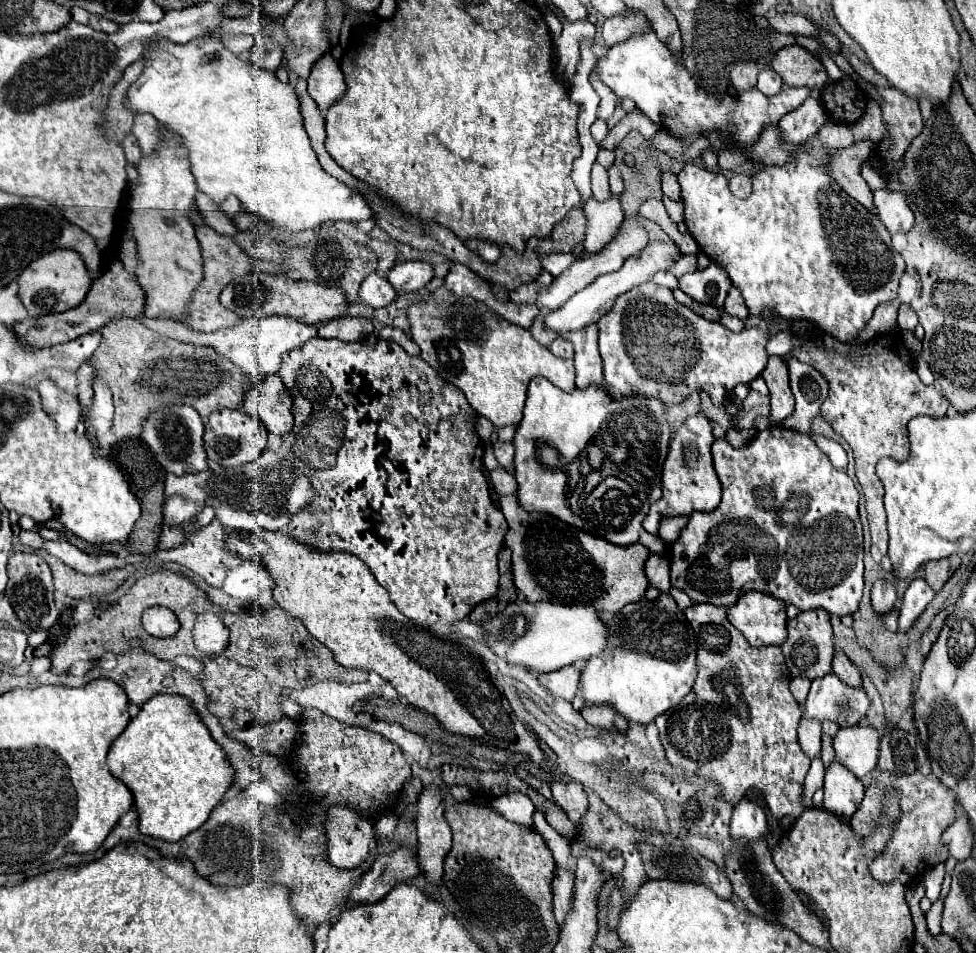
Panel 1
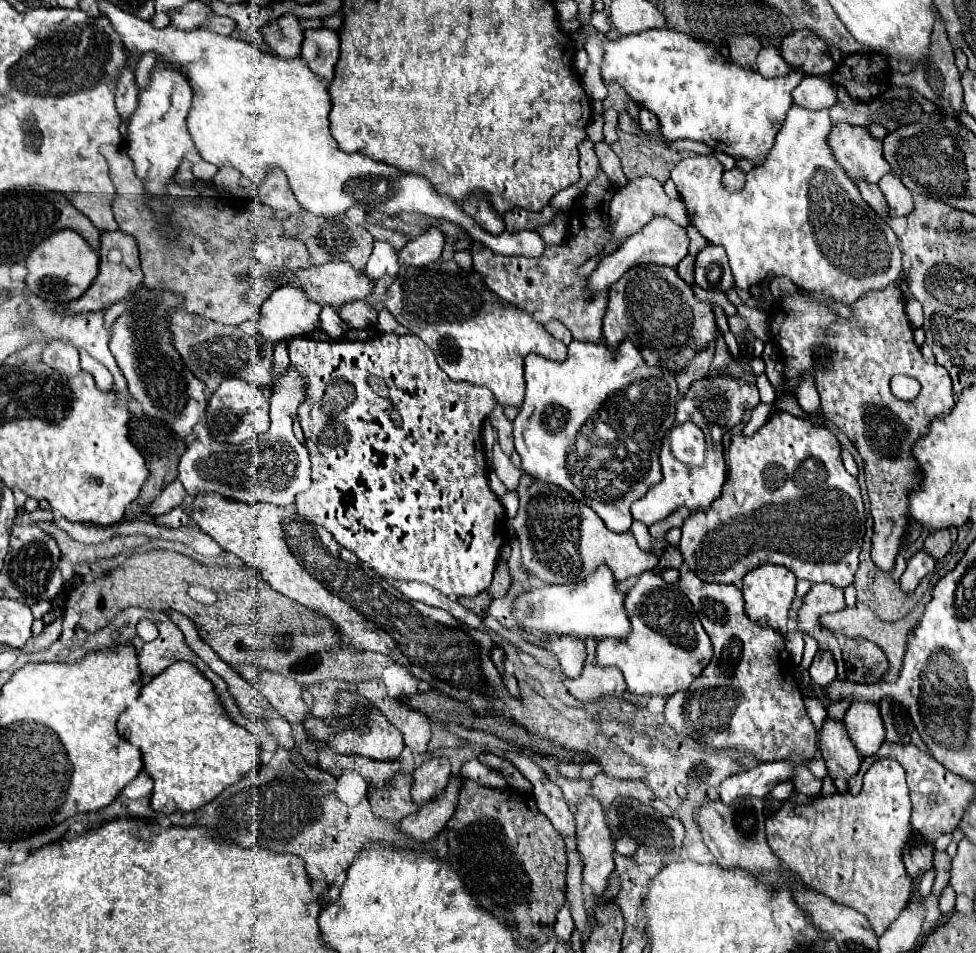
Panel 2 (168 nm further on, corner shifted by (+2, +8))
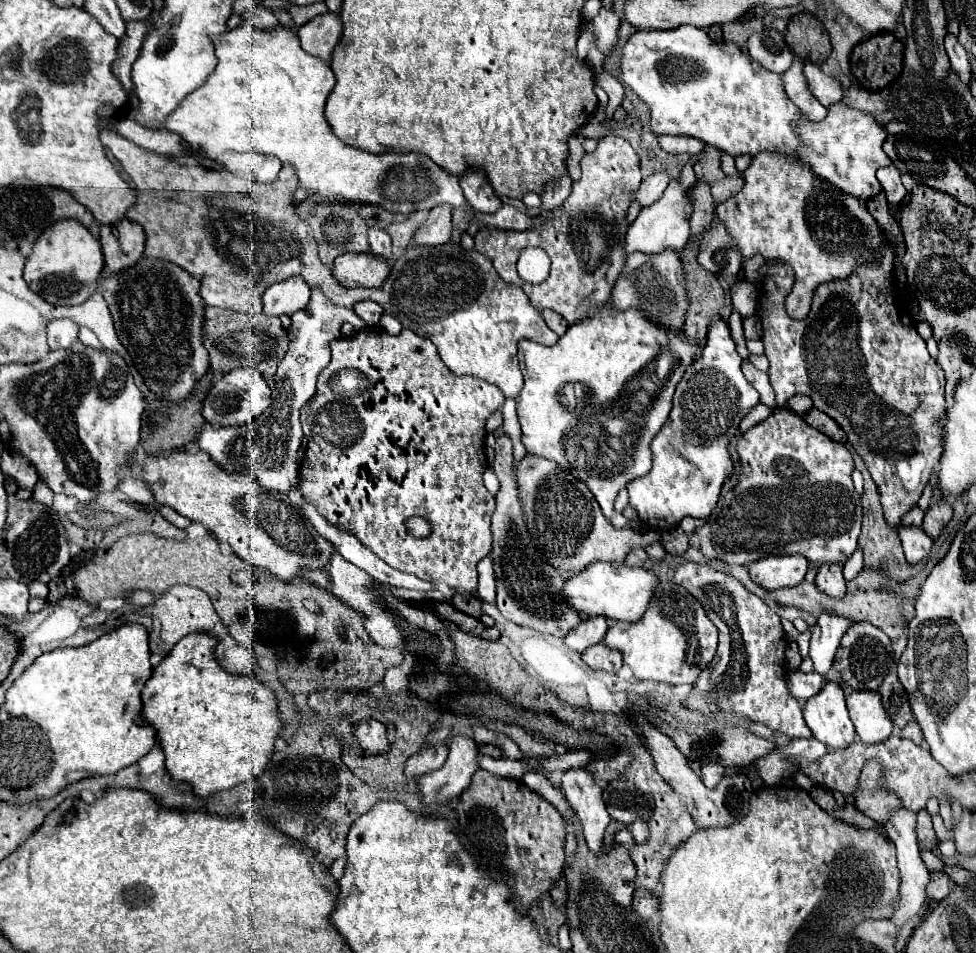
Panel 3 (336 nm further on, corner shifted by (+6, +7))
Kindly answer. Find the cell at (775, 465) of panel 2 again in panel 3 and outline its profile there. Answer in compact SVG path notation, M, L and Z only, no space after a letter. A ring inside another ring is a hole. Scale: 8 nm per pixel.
M775 408L767 420L755 424L753 428L749 428L739 440L737 440L737 454L741 458L741 478L737 482L737 486L733 490L729 490L725 496L719 498L715 510L711 512L711 516L707 518L707 524L697 528L695 534L697 538L697 546L699 550L707 556L707 558L719 558L725 560L729 566L743 566L749 562L759 560L761 556L779 556L779 554L803 554L813 566L821 566L821 564L835 564L841 562L845 564L847 558L853 554L853 550L857 548L857 538L861 534L861 498L853 488L853 480L851 480L851 472L855 470L855 462L851 452L845 448L845 444L831 440L829 436L825 436L823 432L811 428L809 424L805 424L805 420L793 412L789 412L787 408Z

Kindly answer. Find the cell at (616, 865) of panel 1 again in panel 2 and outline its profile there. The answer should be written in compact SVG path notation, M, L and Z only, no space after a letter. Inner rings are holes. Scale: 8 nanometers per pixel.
M621 837L619 841L615 841L615 851L619 853L619 855L633 855L635 853L635 849L637 849L637 843L633 843L633 839L629 839L629 837Z

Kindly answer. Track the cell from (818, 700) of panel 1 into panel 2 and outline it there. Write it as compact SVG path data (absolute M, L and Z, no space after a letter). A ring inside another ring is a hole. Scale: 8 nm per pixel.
M817 651L811 667L809 667L809 675L813 679L813 683L819 689L827 689L835 679L837 679L837 671L835 671L835 663L831 653L827 651Z

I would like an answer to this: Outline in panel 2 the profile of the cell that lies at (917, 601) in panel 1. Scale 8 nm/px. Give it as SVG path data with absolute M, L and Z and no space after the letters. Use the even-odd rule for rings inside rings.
M923 551L915 553L915 555L909 559L907 569L905 569L903 577L901 577L901 589L903 589L905 593L913 593L913 591L917 589L917 585L921 583L921 579L923 579L927 573L931 573L933 569L935 569L935 561L933 561L931 555L927 555L927 553L923 553Z

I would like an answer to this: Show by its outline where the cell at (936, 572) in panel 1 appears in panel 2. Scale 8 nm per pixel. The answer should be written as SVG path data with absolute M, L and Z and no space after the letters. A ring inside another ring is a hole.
M941 529L941 531L935 531L935 533L929 533L927 539L925 539L925 545L923 545L923 551L933 555L935 561L939 561L941 557L945 557L951 549L953 541L951 541L951 531L949 529Z

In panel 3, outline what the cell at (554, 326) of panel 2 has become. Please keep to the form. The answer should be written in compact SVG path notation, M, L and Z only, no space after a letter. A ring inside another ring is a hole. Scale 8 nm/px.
M543 310L543 318L545 318L547 326L549 326L553 332L557 332L559 336L565 334L565 328L567 328L569 324L567 324L567 320L565 320L561 314L557 314L557 312L553 312L553 310Z

